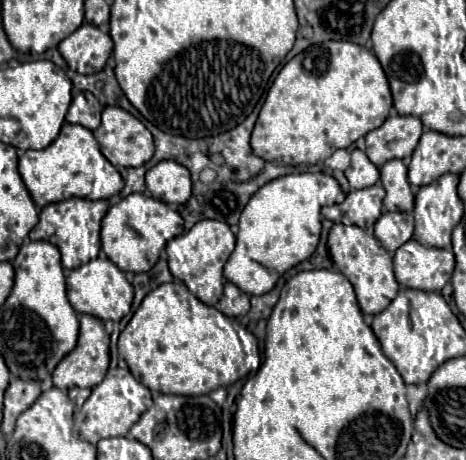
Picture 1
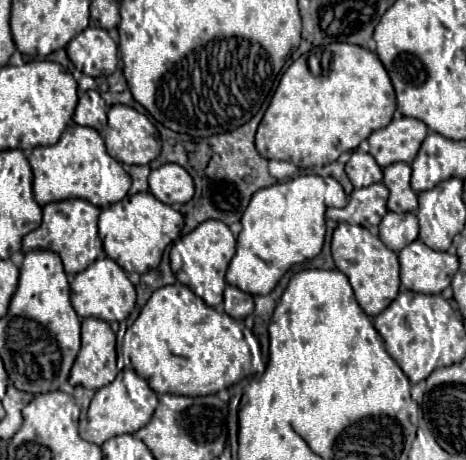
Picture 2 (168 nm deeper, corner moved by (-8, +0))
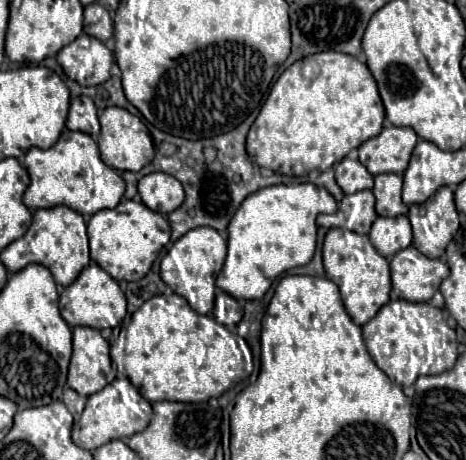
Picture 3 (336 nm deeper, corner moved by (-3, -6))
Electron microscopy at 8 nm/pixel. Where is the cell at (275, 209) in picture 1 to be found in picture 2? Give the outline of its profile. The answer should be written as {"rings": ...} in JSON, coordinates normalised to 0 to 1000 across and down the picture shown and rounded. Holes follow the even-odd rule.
{"rings":[[[644,380],[549,415],[519,467],[519,507],[511,511],[506,554],[494,567],[485,611],[541,641],[575,641],[627,576],[674,563],[691,546],[700,454],[738,450],[742,441],[747,428],[734,402],[712,385],[687,380]]]}

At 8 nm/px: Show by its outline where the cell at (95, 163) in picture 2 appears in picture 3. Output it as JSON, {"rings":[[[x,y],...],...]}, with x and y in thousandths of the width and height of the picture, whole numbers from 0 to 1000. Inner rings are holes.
{"rings":[[[139,280],[114,320],[62,324],[49,359],[58,363],[67,385],[58,424],[49,424],[49,441],[62,459],[144,446],[174,467],[200,467],[217,454],[251,450],[268,420],[268,393],[260,380],[217,350],[204,307],[174,285]]]}

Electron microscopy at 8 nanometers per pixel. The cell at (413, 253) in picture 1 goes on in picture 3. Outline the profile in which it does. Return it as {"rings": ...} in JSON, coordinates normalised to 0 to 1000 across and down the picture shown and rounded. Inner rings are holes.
{"rings":[[[891,537],[861,541],[839,563],[839,615],[856,650],[921,654],[955,602],[964,602],[959,572],[921,563]]]}

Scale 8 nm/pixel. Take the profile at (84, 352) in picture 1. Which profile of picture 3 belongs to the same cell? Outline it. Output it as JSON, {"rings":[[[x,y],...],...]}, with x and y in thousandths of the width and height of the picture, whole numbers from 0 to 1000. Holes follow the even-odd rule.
{"rings":[[[161,711],[144,837],[170,859],[191,863],[234,837],[238,820],[242,793],[234,776],[234,746],[200,711]]]}

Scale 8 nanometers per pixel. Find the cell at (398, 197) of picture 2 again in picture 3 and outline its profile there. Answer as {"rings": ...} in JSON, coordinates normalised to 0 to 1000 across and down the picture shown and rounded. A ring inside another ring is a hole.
{"rings":[[[818,376],[805,380],[805,459],[818,472],[848,472],[848,467],[869,467],[873,446],[861,437],[861,402],[865,389],[848,376]]]}

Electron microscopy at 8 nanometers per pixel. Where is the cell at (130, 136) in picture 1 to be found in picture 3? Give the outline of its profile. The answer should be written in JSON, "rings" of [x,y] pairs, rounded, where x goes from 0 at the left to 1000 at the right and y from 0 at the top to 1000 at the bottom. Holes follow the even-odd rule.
{"rings":[[[230,233],[212,252],[215,291],[208,304],[217,346],[251,372],[303,372],[333,339],[333,313],[311,267],[260,233]]]}

